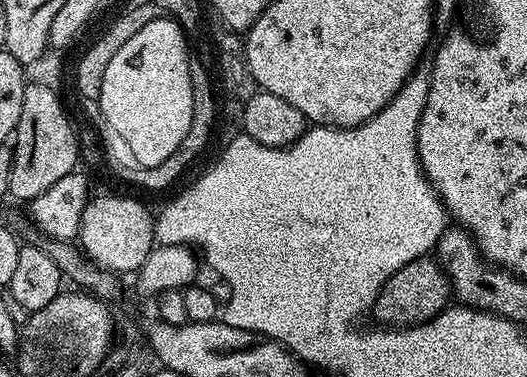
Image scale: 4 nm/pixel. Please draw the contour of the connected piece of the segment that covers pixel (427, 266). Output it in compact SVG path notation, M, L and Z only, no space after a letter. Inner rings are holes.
M429 255L417 256L412 262L400 266L400 270L396 274L392 274L392 278L388 278L388 282L384 282L384 286L379 290L374 303L372 316L378 320L383 320L386 323L383 325L386 326L412 328L416 324L426 324L432 318L436 318L447 308L451 300L450 280L446 277L446 272L441 264Z

